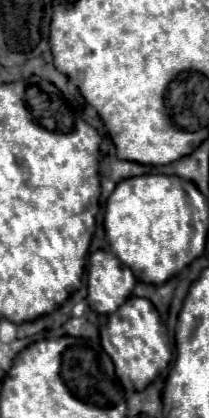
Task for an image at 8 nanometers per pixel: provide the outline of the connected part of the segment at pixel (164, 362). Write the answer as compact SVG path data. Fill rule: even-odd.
M130 297L116 313L112 313L100 331L100 338L103 349L114 361L122 387L128 391L142 391L148 387L168 367L173 357L158 311L142 297Z

